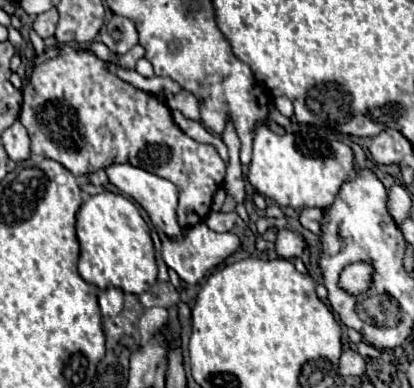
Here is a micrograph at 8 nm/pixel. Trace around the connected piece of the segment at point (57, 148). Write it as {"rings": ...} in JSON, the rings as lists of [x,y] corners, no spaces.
{"rings":[[[63,45],[59,57],[33,67],[29,83],[23,87],[23,105],[19,119],[29,133],[31,153],[61,163],[75,177],[105,169],[111,161],[125,161],[163,179],[169,179],[179,189],[177,221],[185,229],[191,229],[207,219],[213,195],[225,179],[225,163],[221,161],[217,149],[211,143],[199,143],[187,137],[173,121],[169,107],[161,99],[157,99],[153,93],[139,91],[133,85],[121,81],[119,77],[107,73],[103,61],[99,61],[87,49],[75,51],[73,47]]]}

